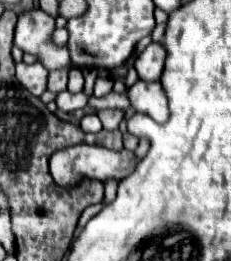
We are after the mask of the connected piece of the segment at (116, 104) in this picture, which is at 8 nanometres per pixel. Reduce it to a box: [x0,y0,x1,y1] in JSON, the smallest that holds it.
[88,94,130,118]

